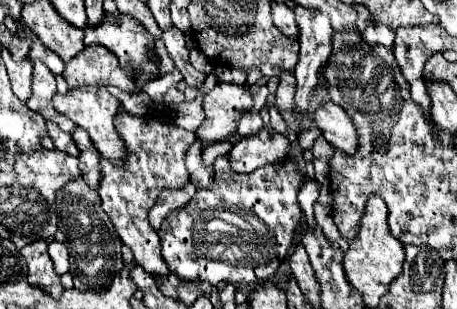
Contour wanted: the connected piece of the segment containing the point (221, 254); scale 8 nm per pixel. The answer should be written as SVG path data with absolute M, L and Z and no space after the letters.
M219 157L215 161L215 171L217 179L213 185L207 189L199 187L191 203L165 217L159 231L163 259L167 267L185 281L207 281L211 285L219 285L221 281L229 281L233 285L261 285L277 271L283 257L293 247L297 225L303 225L301 209L297 205L297 193L301 187L297 165L291 161L285 161L283 165L269 163L249 175L237 175L231 171L227 157Z

